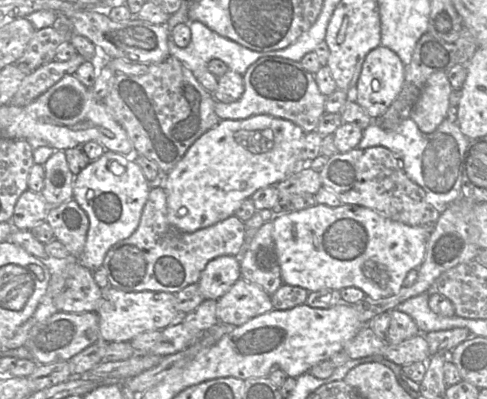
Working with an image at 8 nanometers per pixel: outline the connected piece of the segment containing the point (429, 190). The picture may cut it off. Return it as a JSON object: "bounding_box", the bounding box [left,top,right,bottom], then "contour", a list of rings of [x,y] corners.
{"bounding_box":[357,118,468,210],"contour":[[[407,118],[393,131],[385,131],[373,121],[363,130],[357,148],[382,146],[389,149],[399,159],[408,178],[426,192],[428,202],[437,210],[443,210],[461,197],[468,141],[458,123],[450,122],[447,118],[432,133],[423,133],[411,118]]]}

